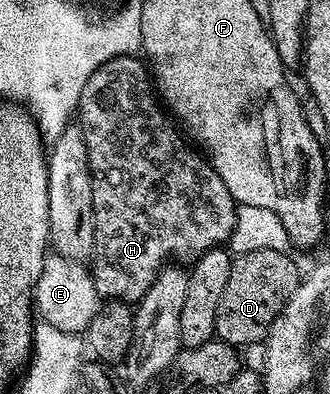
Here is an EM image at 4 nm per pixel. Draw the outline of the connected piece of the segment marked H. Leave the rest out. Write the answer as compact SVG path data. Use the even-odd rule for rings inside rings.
M122 55L115 59L109 59L106 63L95 68L89 80L83 85L81 97L77 101L76 118L83 133L83 141L87 145L87 161L89 162L89 176L91 177L91 201L93 202L93 228L95 229L95 245L91 256L91 272L95 283L97 294L102 300L118 299L120 303L130 305L137 304L140 299L151 289L155 277L161 272L162 267L170 262L174 255L174 260L192 261L199 258L203 252L211 247L218 247L228 240L233 234L235 221L237 220L237 209L239 204L231 197L227 185L223 185L223 177L215 173L215 169L210 166L208 158L200 150L191 148L185 144L186 136L180 130L174 131L175 123L167 114L166 108L159 102L159 96L155 90L155 84L147 70L146 64L140 58L133 55Z

